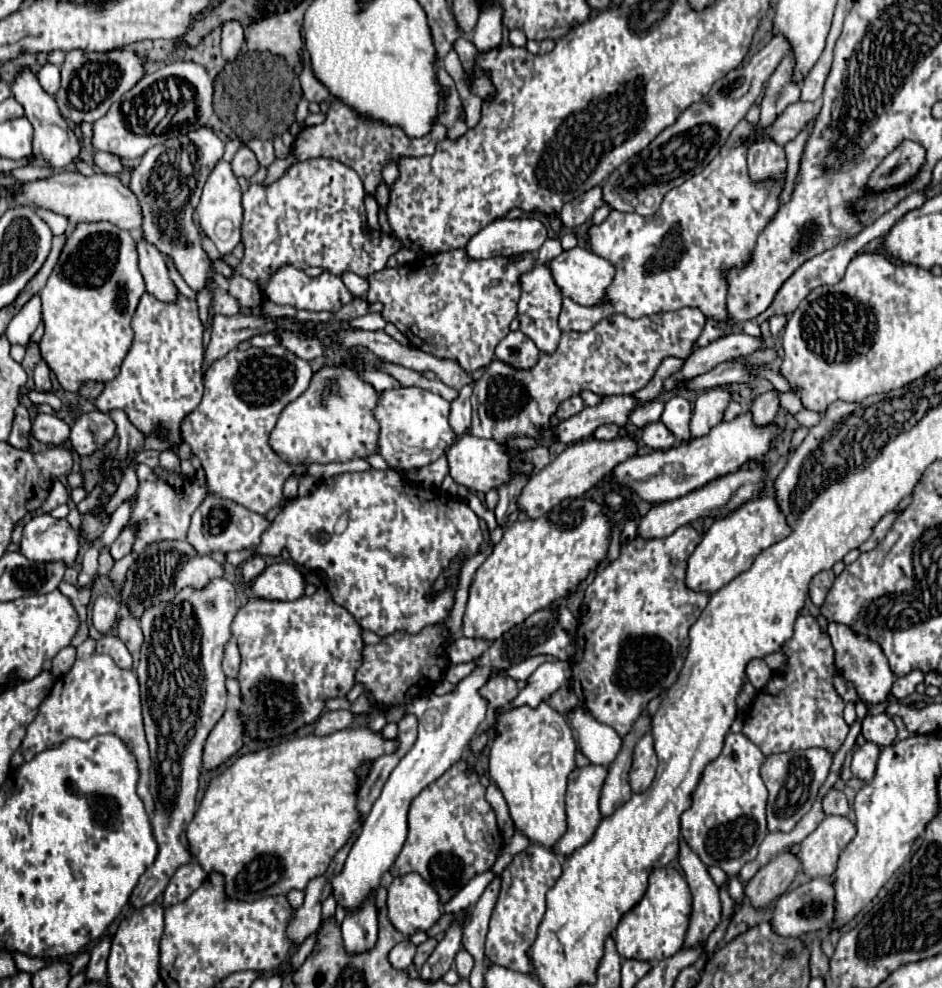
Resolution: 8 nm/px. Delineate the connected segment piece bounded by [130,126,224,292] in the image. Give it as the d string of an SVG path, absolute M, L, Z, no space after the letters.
M202 126L176 138L168 138L158 146L152 146L142 156L142 162L132 170L130 178L130 188L142 202L142 232L146 234L146 238L150 238L150 242L154 242L154 246L158 246L158 250L162 250L162 254L168 254L174 260L184 282L196 292L204 288L212 262L202 248L200 232L192 220L192 214L198 206L206 174L210 174L222 154L224 142L214 134L212 128Z

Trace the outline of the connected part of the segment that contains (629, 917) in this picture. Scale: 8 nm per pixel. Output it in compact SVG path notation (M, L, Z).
M672 866L658 868L648 878L648 888L642 900L628 910L614 932L616 950L622 958L634 958L644 962L660 962L664 958L674 956L686 940L688 920L690 920L690 888L678 870Z

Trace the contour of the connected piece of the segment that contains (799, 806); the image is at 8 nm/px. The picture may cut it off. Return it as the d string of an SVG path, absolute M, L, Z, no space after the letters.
M806 748L806 750L790 750L784 754L772 754L766 758L766 762L760 768L762 780L770 792L768 806L766 806L766 818L768 818L768 830L770 832L790 832L800 818L812 808L820 786L830 774L834 754L826 748Z

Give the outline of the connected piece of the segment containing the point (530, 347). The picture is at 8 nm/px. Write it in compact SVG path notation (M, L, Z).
M520 330L510 332L498 346L496 346L496 358L512 368L518 370L528 370L538 362L540 350L534 346L534 342L530 338L526 338L526 334L522 334Z

